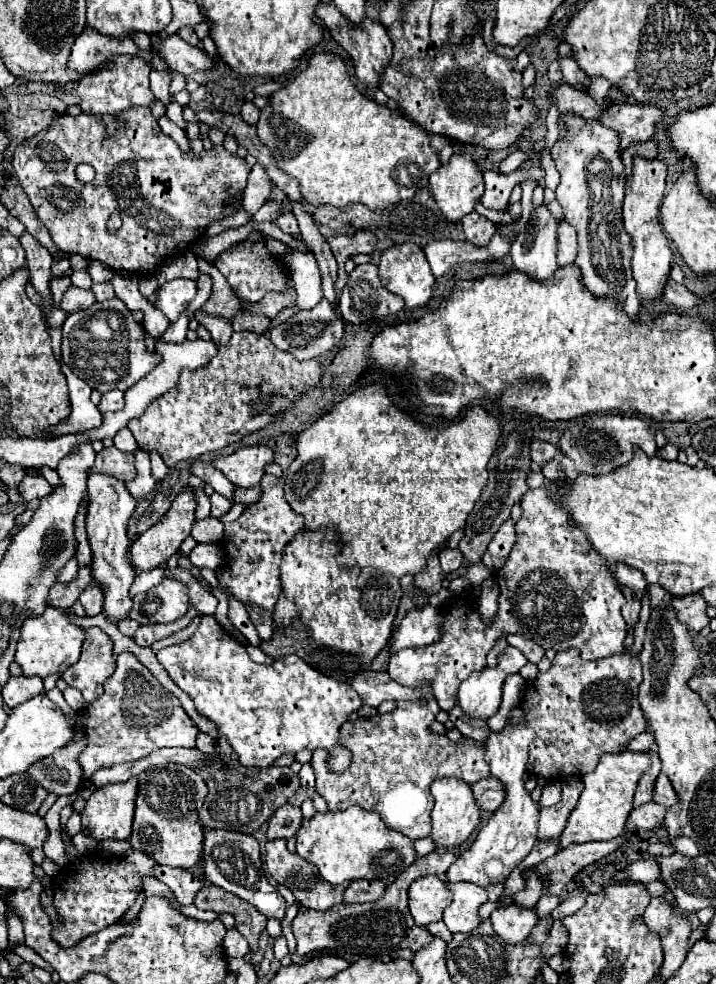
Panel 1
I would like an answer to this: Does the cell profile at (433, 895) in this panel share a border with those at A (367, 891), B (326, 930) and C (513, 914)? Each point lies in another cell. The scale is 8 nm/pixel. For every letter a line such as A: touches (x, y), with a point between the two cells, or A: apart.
A: apart
B: touches (408, 896)
C: apart

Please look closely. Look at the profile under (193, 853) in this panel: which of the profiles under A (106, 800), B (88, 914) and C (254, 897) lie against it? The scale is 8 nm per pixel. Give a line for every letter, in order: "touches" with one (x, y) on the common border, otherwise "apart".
A: touches (134, 807)
B: touches (145, 853)
C: touches (202, 845)

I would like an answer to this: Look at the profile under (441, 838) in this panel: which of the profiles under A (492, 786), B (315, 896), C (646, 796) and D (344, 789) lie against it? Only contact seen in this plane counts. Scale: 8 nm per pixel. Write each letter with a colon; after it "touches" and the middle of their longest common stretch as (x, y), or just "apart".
A: touches (475, 799)
B: apart
C: apart
D: touches (431, 796)

